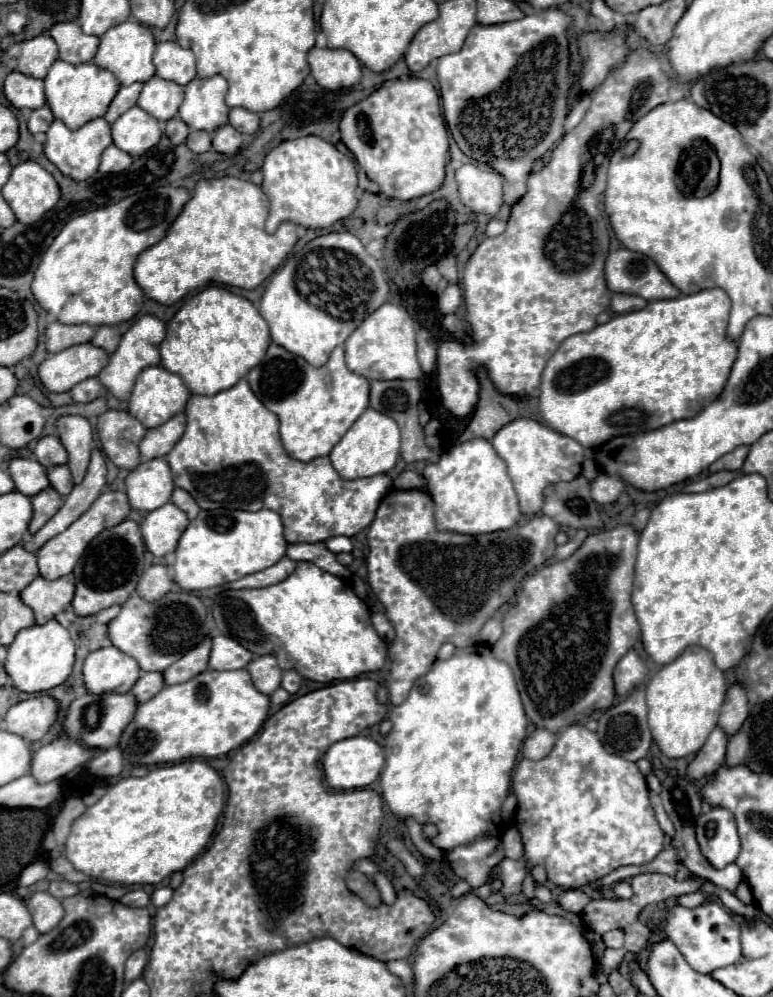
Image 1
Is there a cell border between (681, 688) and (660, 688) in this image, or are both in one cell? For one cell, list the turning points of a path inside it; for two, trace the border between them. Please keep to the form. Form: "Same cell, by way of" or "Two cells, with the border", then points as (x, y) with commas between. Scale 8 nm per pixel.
Same cell, by way of (670, 687)

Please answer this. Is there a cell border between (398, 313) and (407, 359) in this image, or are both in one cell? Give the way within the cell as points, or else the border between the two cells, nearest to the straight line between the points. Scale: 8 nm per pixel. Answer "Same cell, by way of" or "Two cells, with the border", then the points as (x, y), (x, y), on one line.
Same cell, by way of (384, 331)

